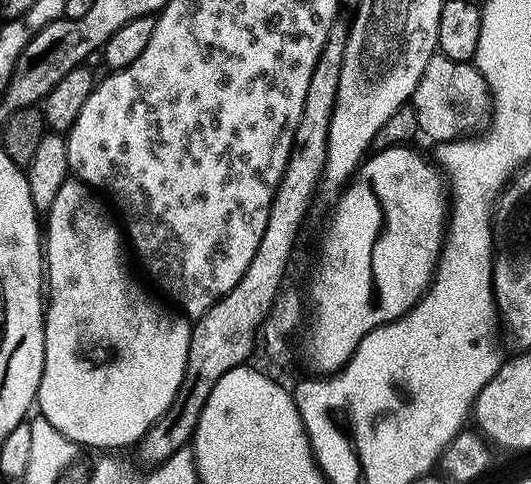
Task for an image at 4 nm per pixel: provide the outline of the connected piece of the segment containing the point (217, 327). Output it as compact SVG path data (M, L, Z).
M338 16L331 24L331 32L327 32L327 44L323 44L315 72L311 72L311 84L307 84L307 100L303 100L303 116L299 120L299 128L295 128L293 151L287 160L283 180L273 197L267 228L263 228L263 240L259 240L259 248L255 248L255 260L251 260L243 280L239 280L239 284L235 284L235 288L231 288L231 292L220 298L202 318L192 323L187 368L179 392L168 406L167 413L137 443L139 454L147 462L146 465L161 465L192 441L203 404L207 402L207 397L220 377L231 368L248 363L253 345L256 342L258 345L265 319L269 317L269 311L273 309L282 289L281 281L289 266L293 245L301 234L301 225L313 204L313 197L319 194L321 178L325 174L331 112L335 108L335 92L339 92L339 76L343 73L343 52L347 52L350 25L348 17Z

